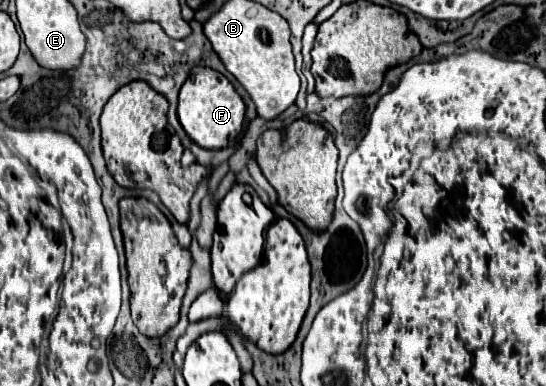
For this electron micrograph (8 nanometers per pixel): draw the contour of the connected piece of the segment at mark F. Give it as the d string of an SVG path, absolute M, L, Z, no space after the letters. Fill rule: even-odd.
M208 67L192 69L180 89L178 119L184 131L188 133L188 137L204 149L224 149L228 145L234 145L242 131L244 111L246 111L246 105L242 97L236 93L236 89L232 87L232 83L224 75ZM190 103L194 103L194 107Z

